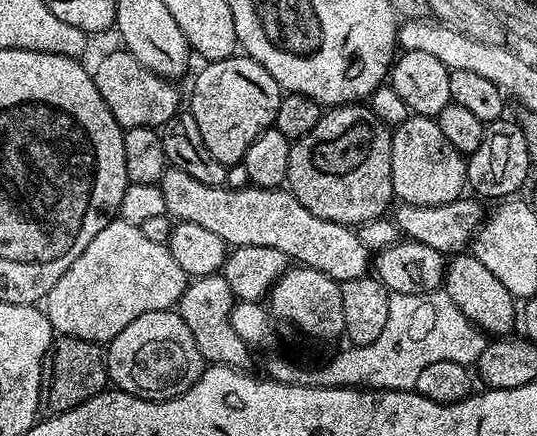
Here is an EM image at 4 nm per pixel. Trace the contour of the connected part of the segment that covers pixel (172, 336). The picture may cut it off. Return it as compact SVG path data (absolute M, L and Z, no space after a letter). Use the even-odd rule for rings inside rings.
M179 311L151 312L134 318L122 334L106 345L108 379L119 391L143 400L169 400L180 396L204 372L206 361L190 334L190 326L182 322Z

